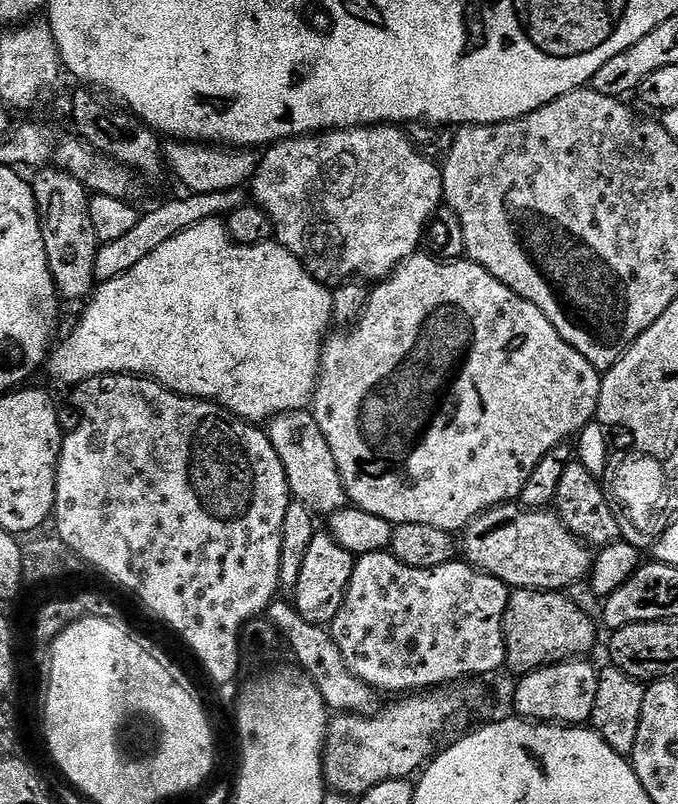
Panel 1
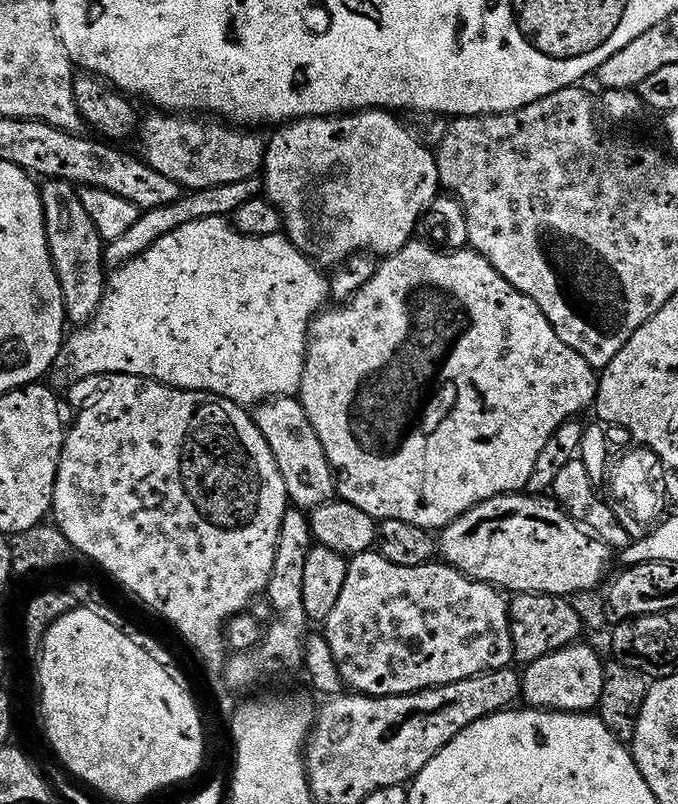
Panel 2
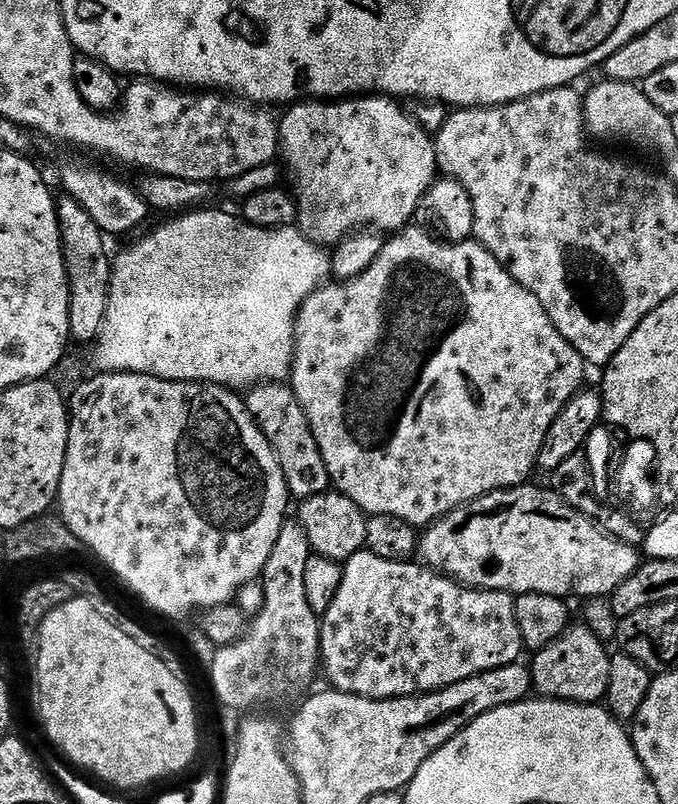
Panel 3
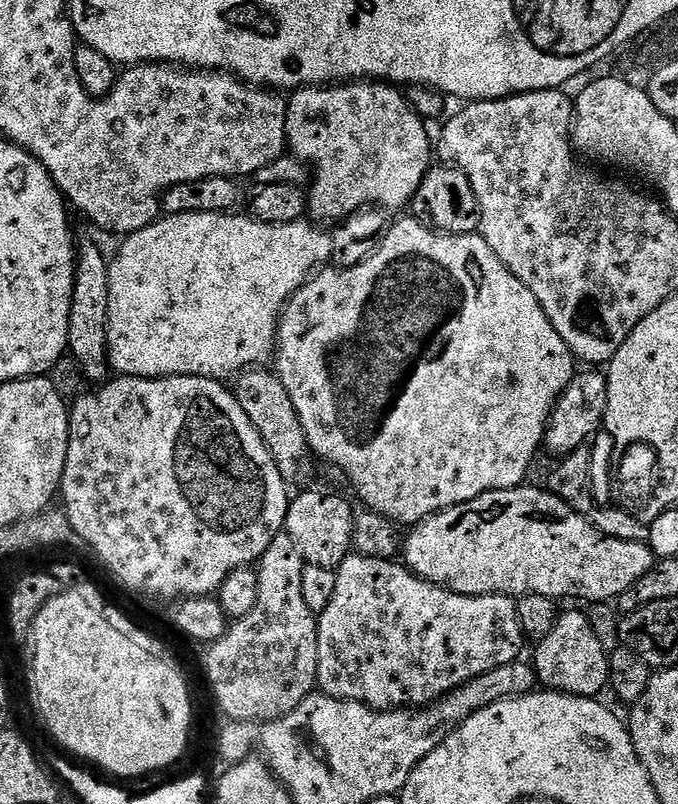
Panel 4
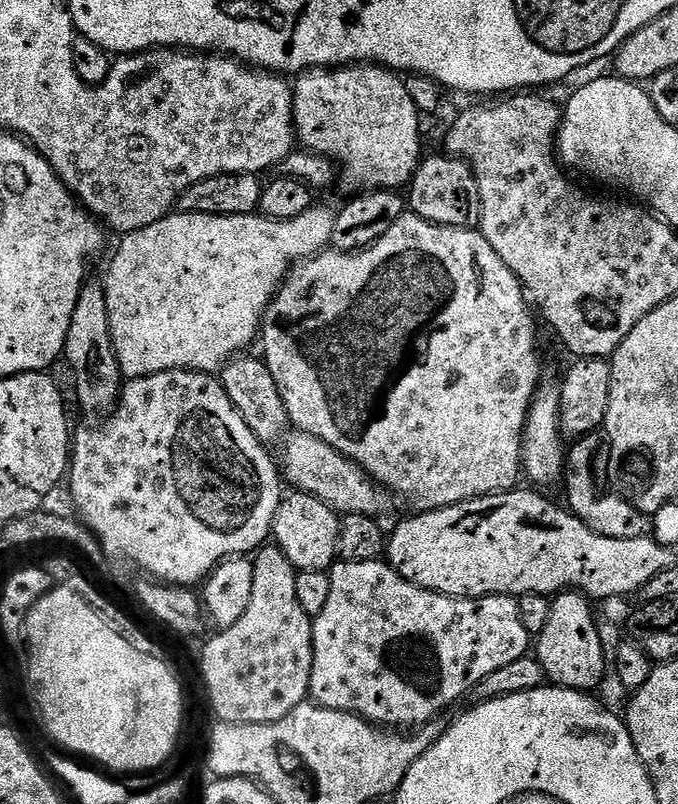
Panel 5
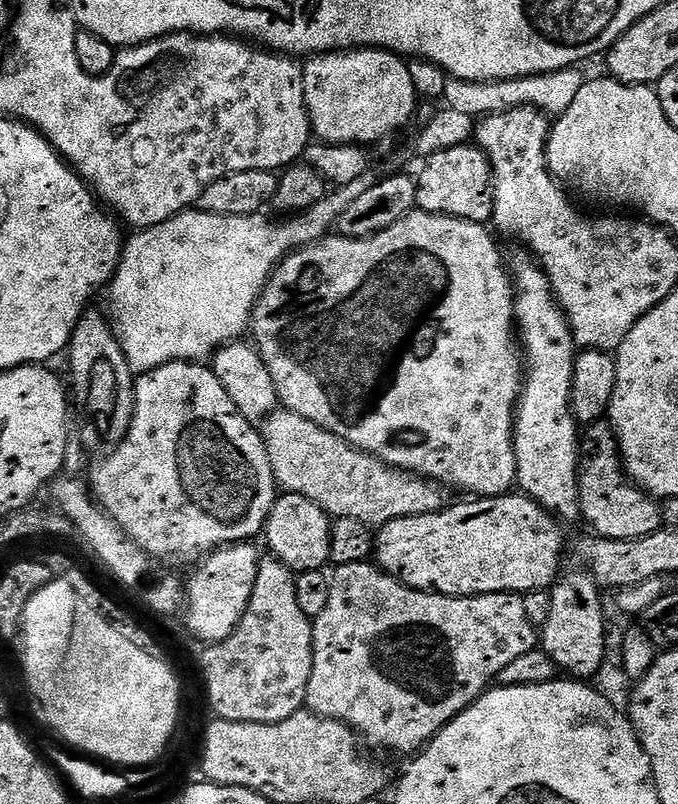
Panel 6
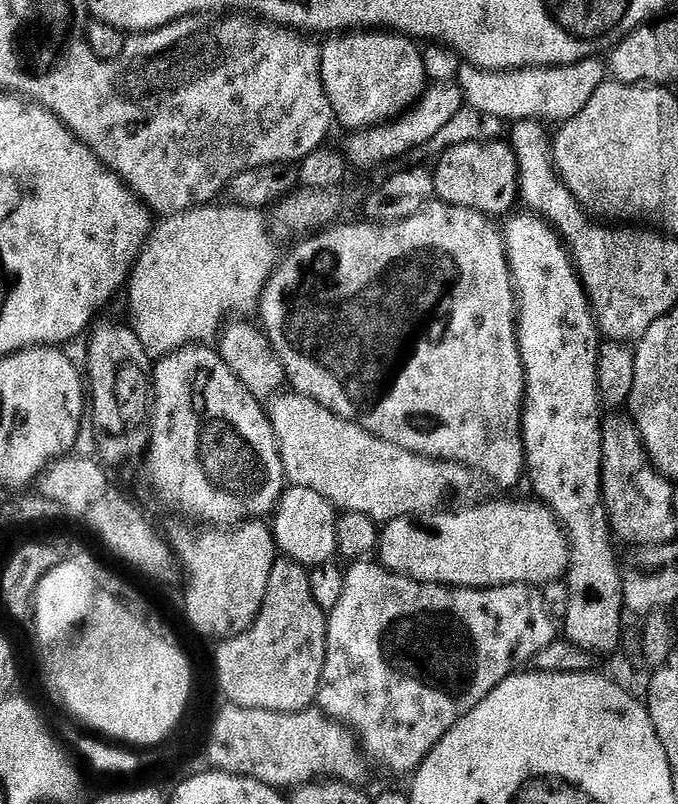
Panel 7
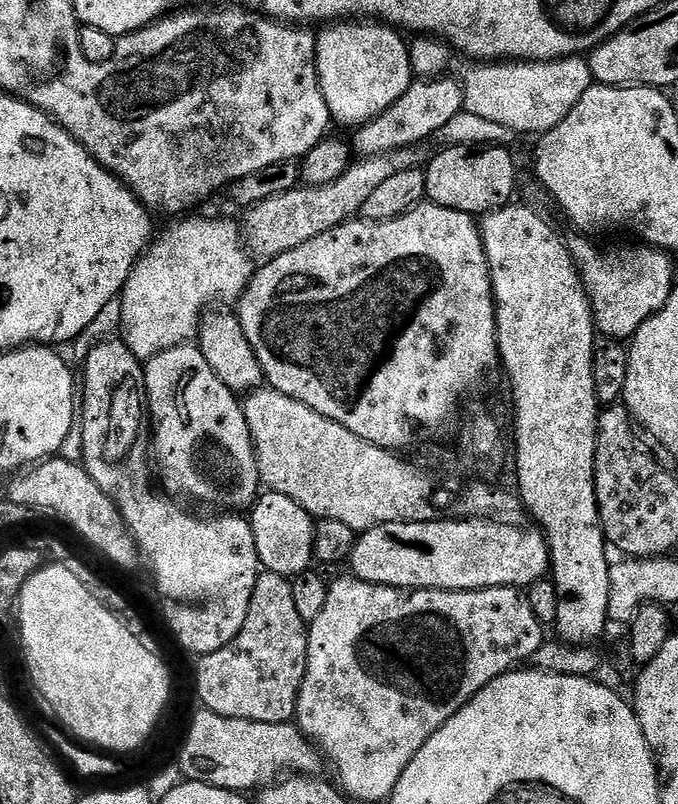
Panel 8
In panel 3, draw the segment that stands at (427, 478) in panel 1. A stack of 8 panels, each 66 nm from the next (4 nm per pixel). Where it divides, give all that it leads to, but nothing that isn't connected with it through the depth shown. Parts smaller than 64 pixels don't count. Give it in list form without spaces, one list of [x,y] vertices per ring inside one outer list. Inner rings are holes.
[[[409,226],[395,233],[385,243],[378,258],[374,258],[374,266],[370,266],[370,270],[366,270],[366,274],[358,274],[358,278],[353,280],[325,283],[317,288],[314,294],[310,294],[310,298],[306,298],[306,302],[300,307],[300,312],[296,316],[296,353],[292,359],[290,387],[294,390],[298,402],[314,430],[314,438],[320,447],[320,457],[324,459],[328,475],[334,481],[335,491],[353,500],[368,516],[393,516],[413,526],[427,526],[440,519],[441,516],[445,516],[447,512],[460,508],[463,504],[474,502],[491,492],[503,492],[505,488],[518,488],[521,484],[529,483],[533,479],[532,471],[537,471],[539,451],[542,450],[550,426],[553,426],[554,420],[558,418],[563,407],[585,387],[584,368],[586,369],[586,361],[578,354],[578,350],[574,350],[574,346],[570,342],[566,342],[564,335],[556,329],[554,322],[546,314],[542,302],[538,302],[538,298],[534,298],[534,294],[530,294],[530,290],[526,290],[526,286],[522,286],[515,280],[494,258],[494,254],[490,254],[482,245],[475,242],[446,244],[443,240],[437,240],[436,237],[428,235],[420,228]]]

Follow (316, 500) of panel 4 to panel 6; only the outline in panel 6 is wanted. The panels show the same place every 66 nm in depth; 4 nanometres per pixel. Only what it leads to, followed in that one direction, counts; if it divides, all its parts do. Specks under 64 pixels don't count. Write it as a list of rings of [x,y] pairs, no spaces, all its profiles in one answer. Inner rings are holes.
[[[287,492],[279,495],[272,505],[265,524],[264,538],[267,538],[273,550],[271,553],[293,571],[321,571],[330,560],[332,527],[331,517],[324,508],[304,495]]]

